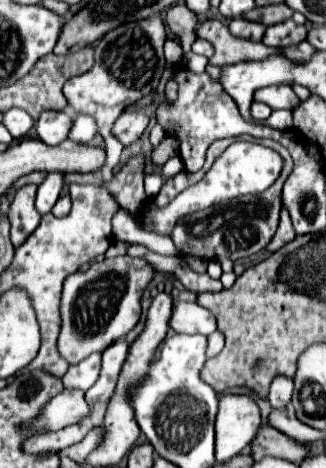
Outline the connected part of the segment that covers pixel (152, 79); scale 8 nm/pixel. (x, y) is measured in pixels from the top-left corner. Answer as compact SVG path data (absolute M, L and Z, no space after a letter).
M161 16L125 22L115 30L107 32L101 40L93 44L95 48L93 68L85 74L73 76L63 86L63 94L69 106L77 114L89 114L95 118L97 132L105 138L105 150L109 156L107 166L111 168L117 168L123 150L123 144L119 144L119 140L111 136L111 126L115 124L115 120L125 108L129 108L135 100L143 98L145 94L157 88L165 70L165 56L163 56L165 38L167 34Z

